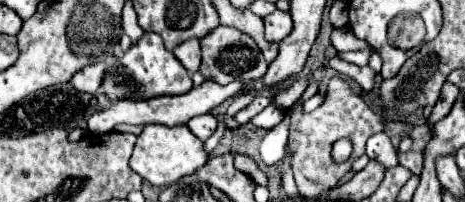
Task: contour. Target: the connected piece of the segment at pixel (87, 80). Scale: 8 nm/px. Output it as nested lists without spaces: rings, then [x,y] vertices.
[[[98,61],[98,63],[92,63],[88,65],[86,69],[82,69],[80,73],[76,73],[76,77],[72,77],[72,85],[78,89],[78,91],[84,91],[84,93],[96,93],[102,85],[102,79],[104,79],[104,73],[106,73],[108,65],[104,61]]]

